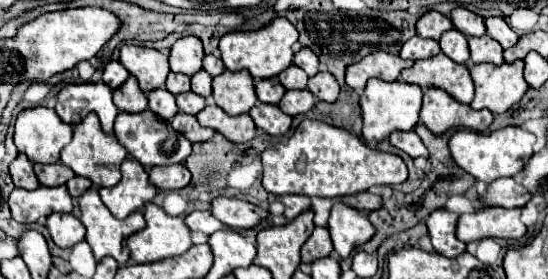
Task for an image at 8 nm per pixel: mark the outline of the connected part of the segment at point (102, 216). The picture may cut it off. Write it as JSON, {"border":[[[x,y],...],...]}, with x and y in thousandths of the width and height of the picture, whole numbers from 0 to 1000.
{"border":[[[162,670],[162,685],[155,685],[148,706],[144,706],[144,749],[148,749],[148,792],[151,806],[159,814],[159,842],[155,842],[155,864],[166,878],[170,892],[170,914],[173,928],[188,928],[192,914],[203,914],[214,928],[214,943],[228,943],[235,928],[235,900],[232,900],[232,842],[254,828],[265,814],[265,785],[254,756],[239,763],[235,778],[228,785],[214,785],[210,771],[203,771],[203,756],[195,756],[195,742],[188,735],[188,720],[181,713],[181,685],[177,670]]]}

